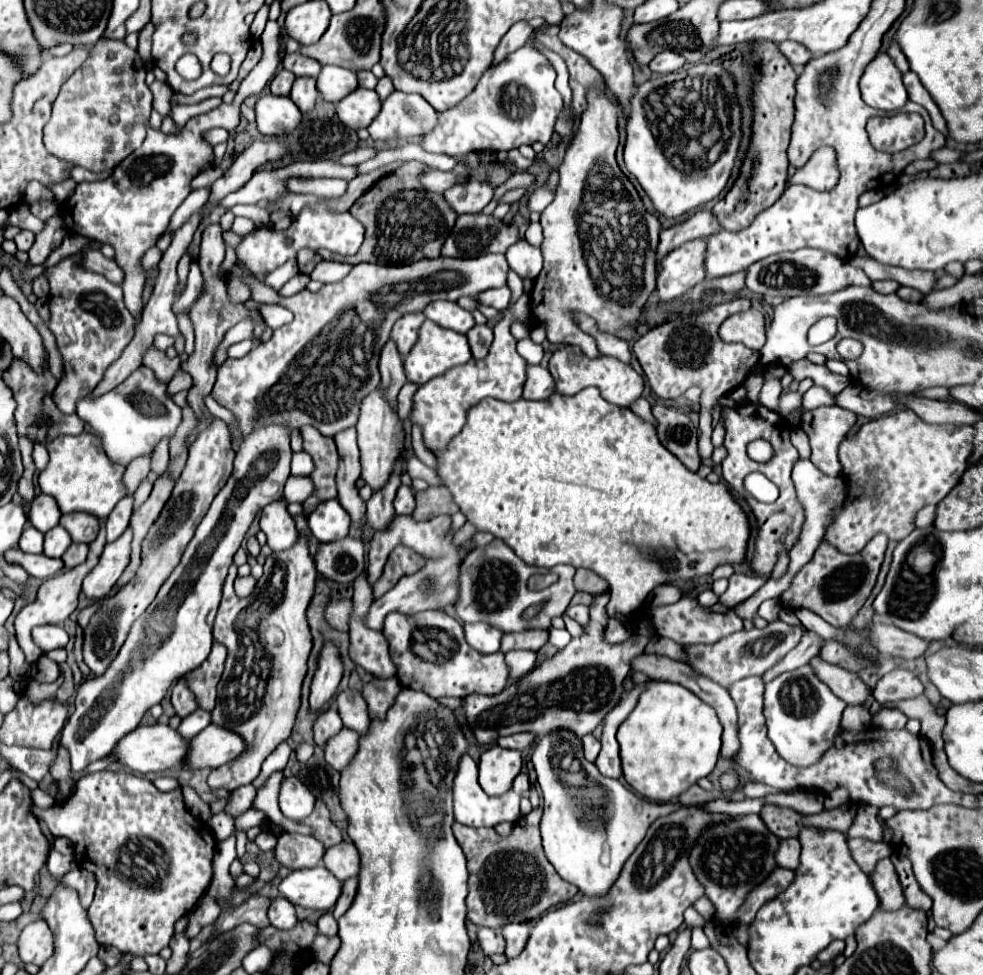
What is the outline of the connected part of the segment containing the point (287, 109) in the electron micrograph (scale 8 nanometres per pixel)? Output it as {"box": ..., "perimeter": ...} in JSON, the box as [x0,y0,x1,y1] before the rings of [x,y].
{"box":[256,94,302,136],"perimeter":[[[266,94],[256,102],[256,122],[258,130],[266,136],[288,134],[300,124],[302,112],[292,102],[290,96]]]}

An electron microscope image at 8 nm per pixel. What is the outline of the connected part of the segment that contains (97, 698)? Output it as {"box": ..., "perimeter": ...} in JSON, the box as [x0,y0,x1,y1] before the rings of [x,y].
{"box":[60,426,292,774],"perimeter":[[[282,426],[260,428],[242,440],[242,446],[238,448],[236,460],[234,460],[234,474],[226,482],[226,486],[220,490],[220,494],[214,498],[208,514],[198,524],[198,530],[194,538],[190,540],[180,564],[170,574],[170,578],[164,582],[164,586],[160,588],[150,608],[132,624],[132,630],[122,650],[118,652],[118,656],[114,658],[106,674],[100,678],[90,678],[78,688],[76,710],[60,734],[60,746],[68,750],[74,774],[84,772],[92,762],[108,756],[118,744],[118,740],[122,740],[128,732],[138,728],[142,716],[150,710],[150,706],[158,704],[164,698],[166,690],[170,688],[174,680],[192,672],[208,658],[210,648],[212,648],[212,622],[214,622],[214,616],[208,616],[208,614],[214,612],[220,604],[222,584],[232,564],[232,556],[240,548],[240,542],[248,526],[252,524],[256,512],[282,496],[284,484],[290,476],[290,458],[292,458],[290,432]]]}

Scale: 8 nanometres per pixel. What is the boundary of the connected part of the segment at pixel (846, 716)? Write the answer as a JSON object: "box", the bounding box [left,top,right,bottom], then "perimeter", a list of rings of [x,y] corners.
{"box":[842,706,872,732],"perimeter":[[[848,706],[842,714],[842,728],[844,730],[858,732],[858,730],[868,728],[870,724],[872,724],[870,712],[864,706]]]}

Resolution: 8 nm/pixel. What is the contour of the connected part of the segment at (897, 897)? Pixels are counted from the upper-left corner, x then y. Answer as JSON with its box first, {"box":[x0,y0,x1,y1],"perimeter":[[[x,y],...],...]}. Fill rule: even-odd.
{"box":[872,858,906,912],"perimeter":[[[882,858],[874,872],[872,872],[872,884],[880,898],[880,908],[886,908],[886,912],[894,912],[896,908],[906,906],[906,898],[898,880],[898,874],[890,862],[890,858]]]}

